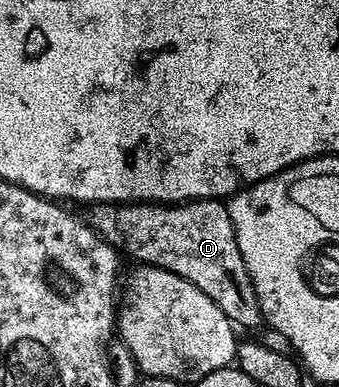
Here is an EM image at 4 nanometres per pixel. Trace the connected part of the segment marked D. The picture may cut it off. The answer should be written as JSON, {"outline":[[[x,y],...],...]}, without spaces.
{"outline":[[[219,199],[180,202],[175,206],[165,206],[160,202],[129,202],[119,206],[97,204],[91,212],[91,227],[95,228],[113,248],[121,253],[129,252],[134,259],[140,260],[136,262],[141,265],[164,268],[167,272],[186,278],[191,284],[198,286],[198,290],[205,292],[237,329],[256,328],[262,324],[260,303],[258,294],[254,290],[254,282],[250,282],[250,274],[242,262],[236,231],[232,219],[228,217],[227,207]]]}

